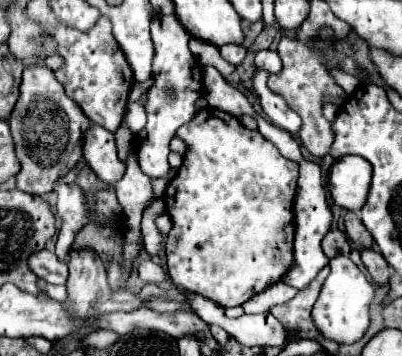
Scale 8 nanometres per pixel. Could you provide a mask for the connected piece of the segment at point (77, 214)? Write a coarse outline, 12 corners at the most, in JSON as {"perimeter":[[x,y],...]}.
{"perimeter":[[78,184],[54,186],[62,218],[56,256],[68,250],[86,224],[86,194]]}

